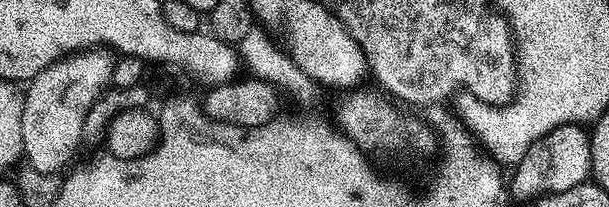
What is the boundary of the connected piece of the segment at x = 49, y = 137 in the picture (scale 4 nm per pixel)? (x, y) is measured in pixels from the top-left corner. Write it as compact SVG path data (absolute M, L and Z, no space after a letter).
M98 49L85 53L75 53L65 59L59 59L48 69L44 69L34 79L29 80L27 91L24 91L23 107L23 149L25 162L34 170L46 176L53 176L78 151L78 143L83 142L82 130L84 117L88 117L88 109L111 86L110 78L114 68L114 59Z

